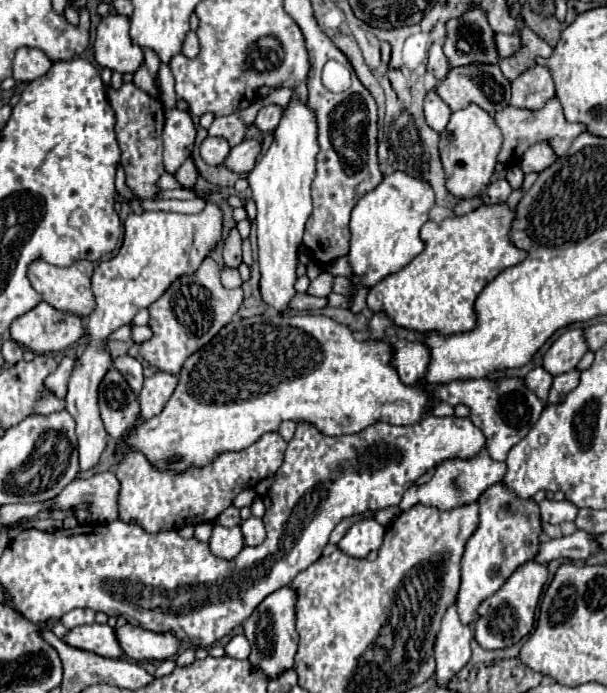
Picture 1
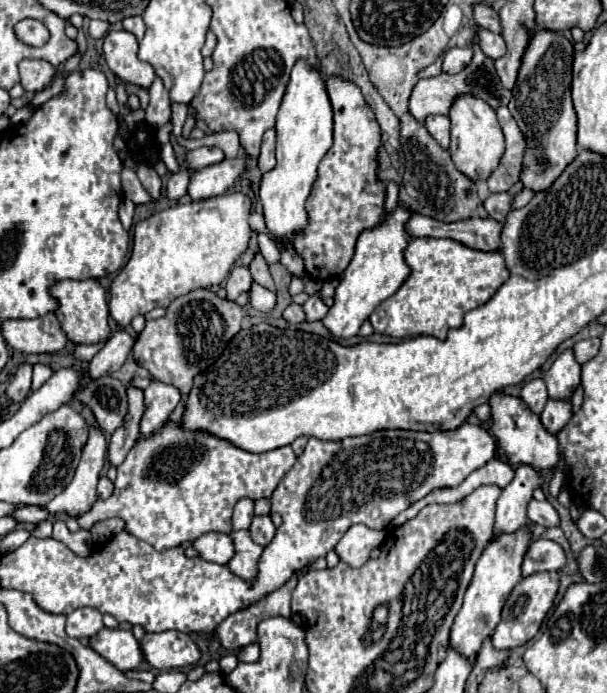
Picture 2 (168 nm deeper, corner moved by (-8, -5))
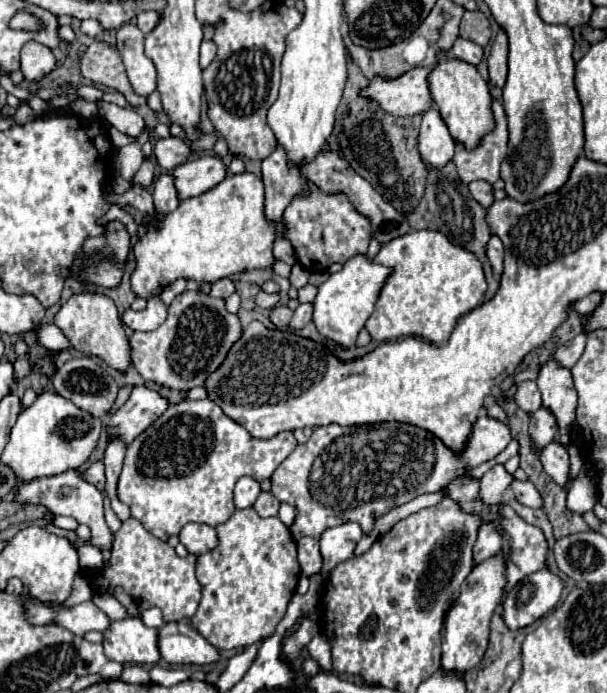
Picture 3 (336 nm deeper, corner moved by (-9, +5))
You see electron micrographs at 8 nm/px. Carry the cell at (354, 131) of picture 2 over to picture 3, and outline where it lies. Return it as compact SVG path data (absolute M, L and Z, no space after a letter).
M303 177L309 193L295 195L283 215L285 235L291 241L297 261L311 273L327 271L333 263L345 263L351 255L365 253L371 241L371 221L363 217L345 193L325 195L313 181Z

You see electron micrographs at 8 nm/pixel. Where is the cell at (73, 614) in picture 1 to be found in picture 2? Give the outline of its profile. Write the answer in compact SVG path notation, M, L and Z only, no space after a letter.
M82 607L76 609L68 615L66 619L66 633L74 639L82 639L82 637L94 637L100 629L104 629L102 623L102 613L94 611L90 607Z

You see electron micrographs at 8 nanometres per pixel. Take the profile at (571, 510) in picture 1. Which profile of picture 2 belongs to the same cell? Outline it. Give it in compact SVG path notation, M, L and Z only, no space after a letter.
M532 499L528 503L528 519L532 523L544 525L544 527L558 527L558 513L554 511L554 507L546 499L544 501Z

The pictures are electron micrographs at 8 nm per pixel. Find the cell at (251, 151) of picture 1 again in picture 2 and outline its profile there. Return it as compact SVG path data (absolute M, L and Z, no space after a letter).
M224 159L216 165L194 171L190 175L188 195L192 197L192 201L224 195L240 179L244 171L246 171L244 159Z

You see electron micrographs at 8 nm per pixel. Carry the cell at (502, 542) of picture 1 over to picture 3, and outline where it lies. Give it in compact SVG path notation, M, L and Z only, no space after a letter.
M497 553L491 561L483 561L483 565L475 565L469 577L461 585L461 595L455 599L451 609L447 611L447 619L443 625L443 659L441 665L445 671L465 673L475 667L485 649L489 637L489 621L503 599L503 585L507 579L503 577L503 555Z

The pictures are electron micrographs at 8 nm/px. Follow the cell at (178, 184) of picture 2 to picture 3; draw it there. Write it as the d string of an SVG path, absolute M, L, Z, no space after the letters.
M161 173L153 183L153 199L157 213L169 213L179 205L179 197L175 193L175 179L171 173Z

